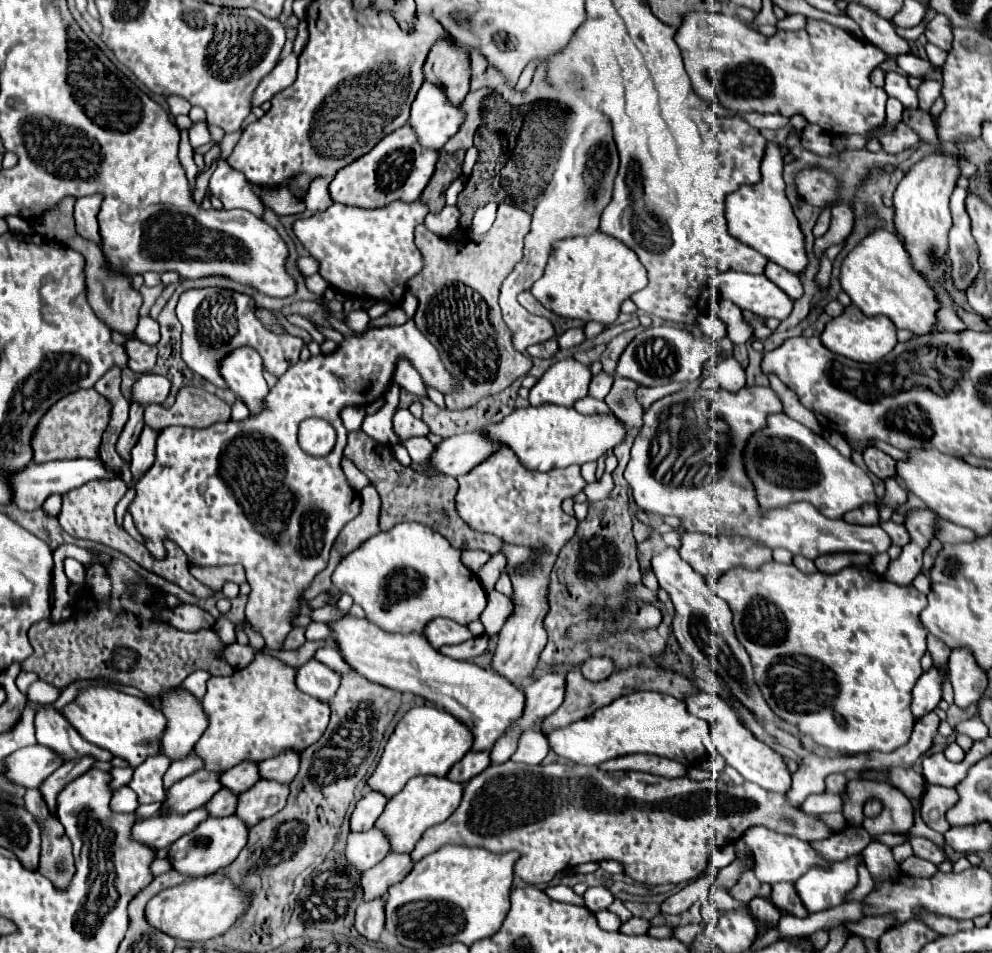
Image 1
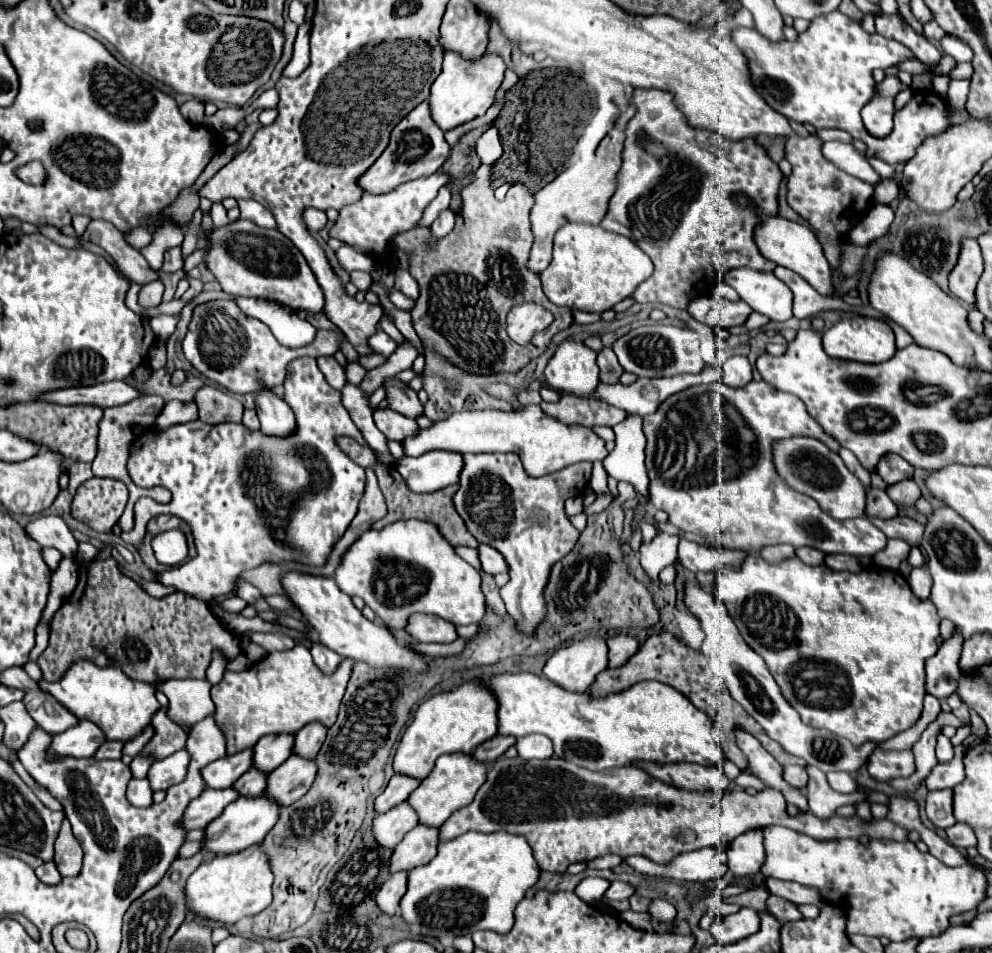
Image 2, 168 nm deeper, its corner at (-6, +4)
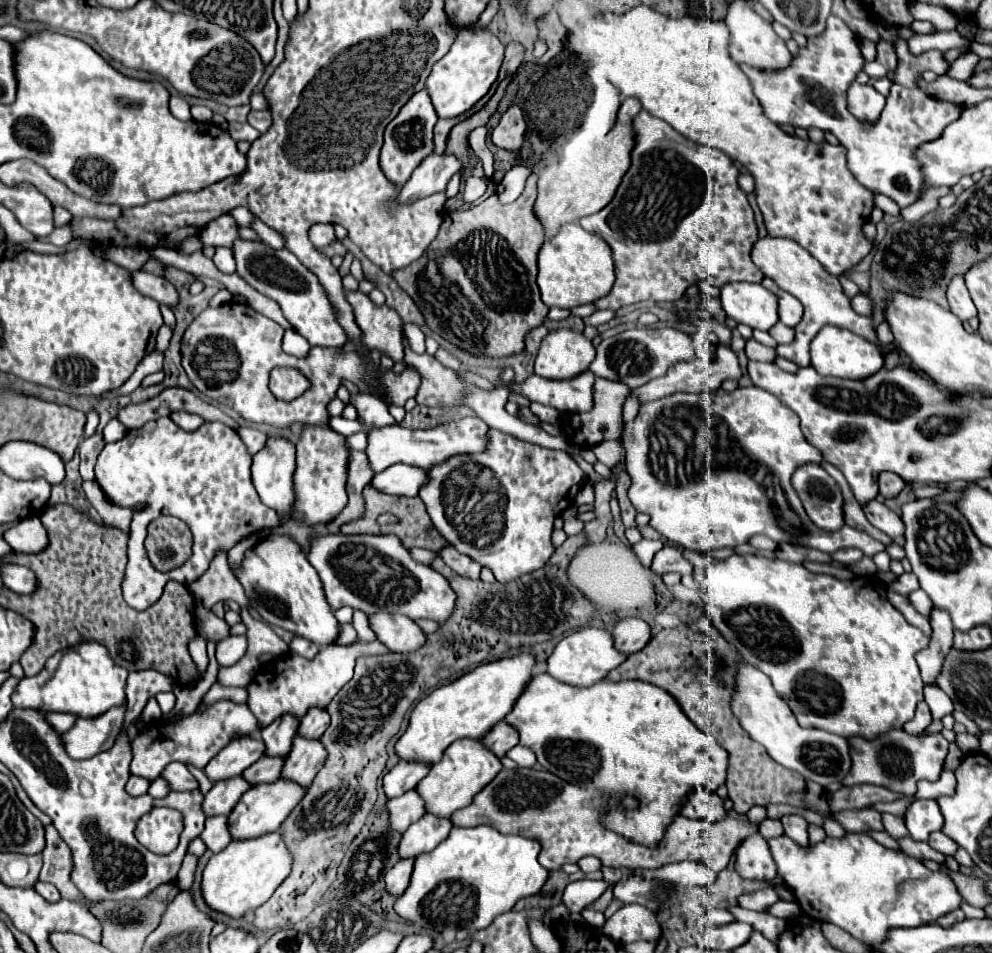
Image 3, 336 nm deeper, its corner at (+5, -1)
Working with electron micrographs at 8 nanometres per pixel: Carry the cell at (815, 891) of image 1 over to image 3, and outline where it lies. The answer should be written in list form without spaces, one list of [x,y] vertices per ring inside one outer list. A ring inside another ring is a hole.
[[[767,887],[763,891],[755,891],[749,895],[739,895],[737,897],[737,905],[743,909],[751,909],[751,911],[765,911],[767,907],[771,907],[779,897],[775,895],[773,887]]]

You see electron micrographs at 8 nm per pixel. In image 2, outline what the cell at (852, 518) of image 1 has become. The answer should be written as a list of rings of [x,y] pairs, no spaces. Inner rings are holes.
[[[870,488],[866,494],[866,512],[868,518],[894,518],[898,514],[896,504],[888,498],[884,490]]]

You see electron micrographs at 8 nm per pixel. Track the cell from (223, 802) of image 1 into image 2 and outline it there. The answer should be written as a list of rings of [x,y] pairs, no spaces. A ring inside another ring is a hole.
[[[250,768],[246,774],[242,774],[236,782],[234,782],[234,790],[240,794],[240,796],[260,796],[264,792],[264,786],[266,786],[266,776],[268,774],[262,774],[254,768]]]

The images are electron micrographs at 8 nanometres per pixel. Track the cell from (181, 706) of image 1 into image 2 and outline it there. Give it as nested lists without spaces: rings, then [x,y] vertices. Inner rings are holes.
[[[166,680],[156,688],[168,696],[166,714],[180,728],[192,728],[216,710],[206,680]]]

